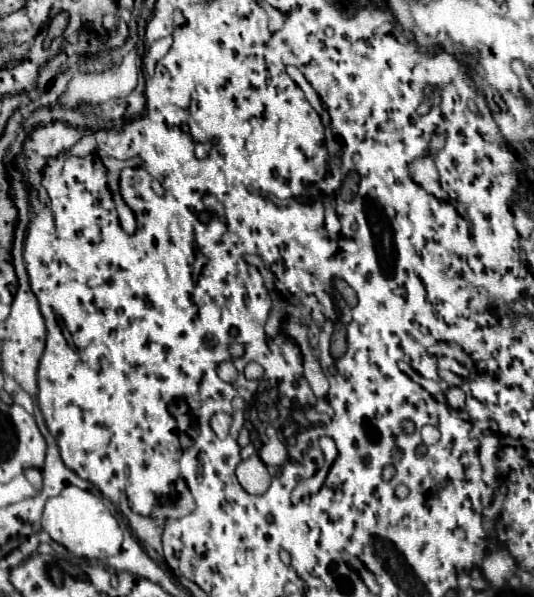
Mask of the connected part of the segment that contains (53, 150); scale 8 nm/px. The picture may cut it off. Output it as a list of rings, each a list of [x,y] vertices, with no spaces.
[[[56,121],[52,127],[38,127],[30,133],[24,149],[32,149],[38,155],[54,157],[60,151],[70,149],[78,141],[78,131],[66,123]]]

